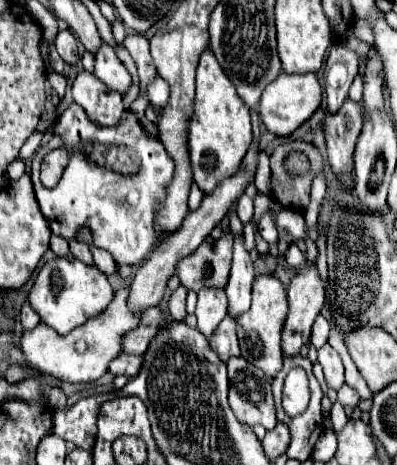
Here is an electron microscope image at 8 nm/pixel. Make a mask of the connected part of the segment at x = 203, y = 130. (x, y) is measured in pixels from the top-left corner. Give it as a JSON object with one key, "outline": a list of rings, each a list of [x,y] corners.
{"outline":[[[208,48],[200,56],[196,70],[196,96],[194,112],[188,120],[188,154],[194,172],[194,182],[204,190],[212,192],[222,180],[234,176],[240,170],[244,154],[252,142],[250,110],[236,94],[234,84],[224,74],[214,52]]]}

